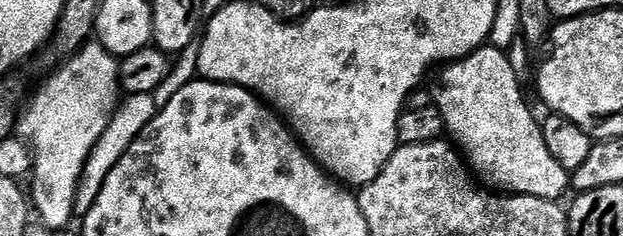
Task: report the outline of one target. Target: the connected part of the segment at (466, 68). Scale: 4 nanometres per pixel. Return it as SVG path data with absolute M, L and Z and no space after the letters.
M483 46L464 59L445 65L437 73L439 76L432 99L440 110L448 136L450 132L449 139L457 145L477 179L487 189L502 194L561 201L566 188L568 192L571 187L571 177L564 166L548 154L542 125L537 119L534 121L518 85L518 72L506 56L505 51Z

